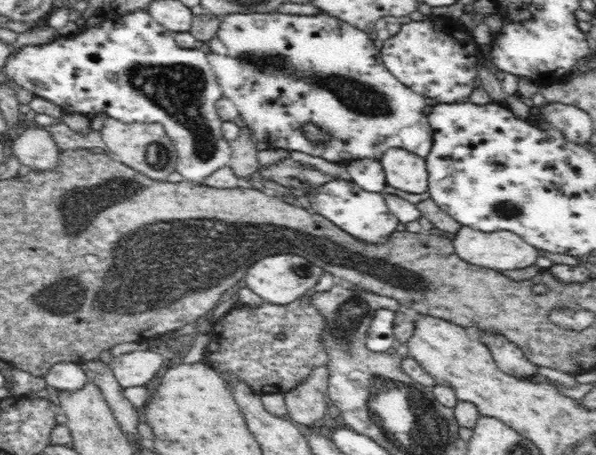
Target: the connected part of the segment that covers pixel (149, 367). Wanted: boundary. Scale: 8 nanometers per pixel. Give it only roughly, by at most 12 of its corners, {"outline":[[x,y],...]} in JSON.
{"outline":[[150,350],[110,362],[123,390],[147,385],[162,365]]}

